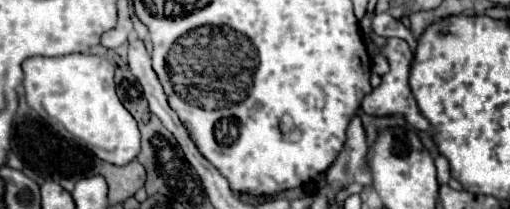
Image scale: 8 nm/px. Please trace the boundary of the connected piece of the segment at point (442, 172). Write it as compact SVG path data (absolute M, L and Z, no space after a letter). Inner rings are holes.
M438 154L434 158L434 164L437 173L437 180L440 185L447 184L451 179L450 167L448 160L443 155Z

